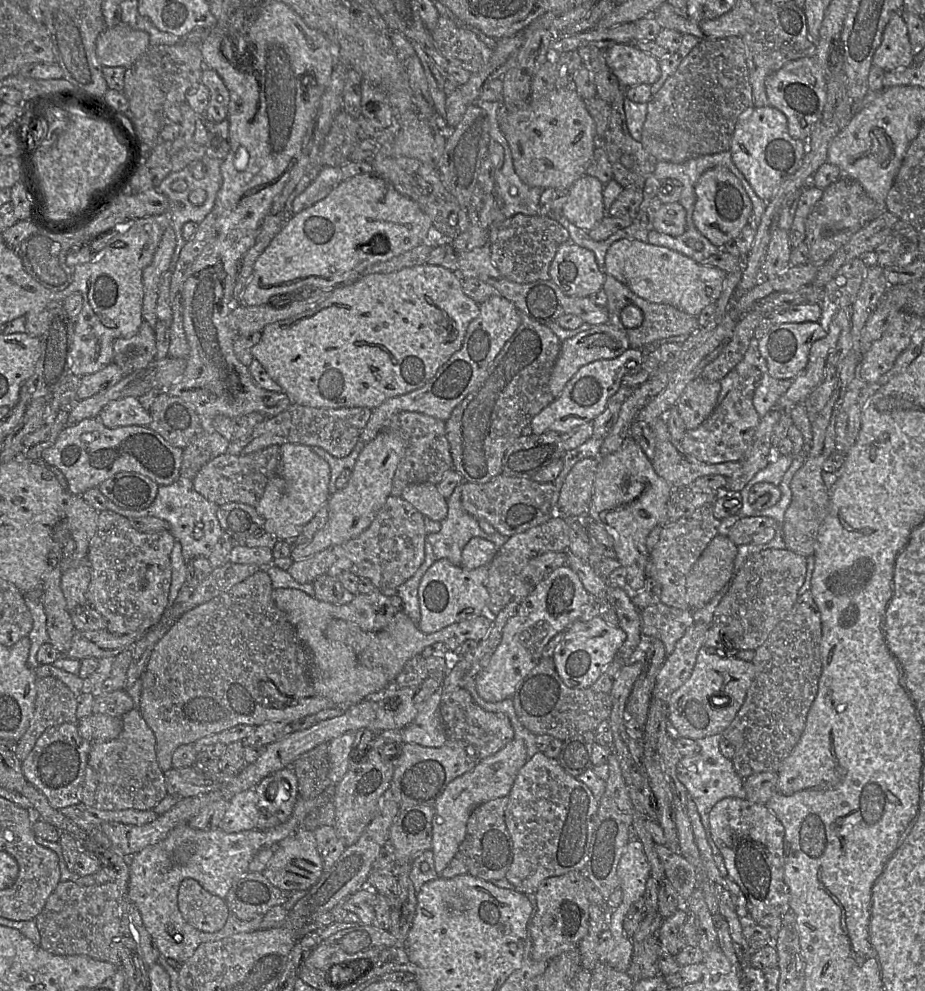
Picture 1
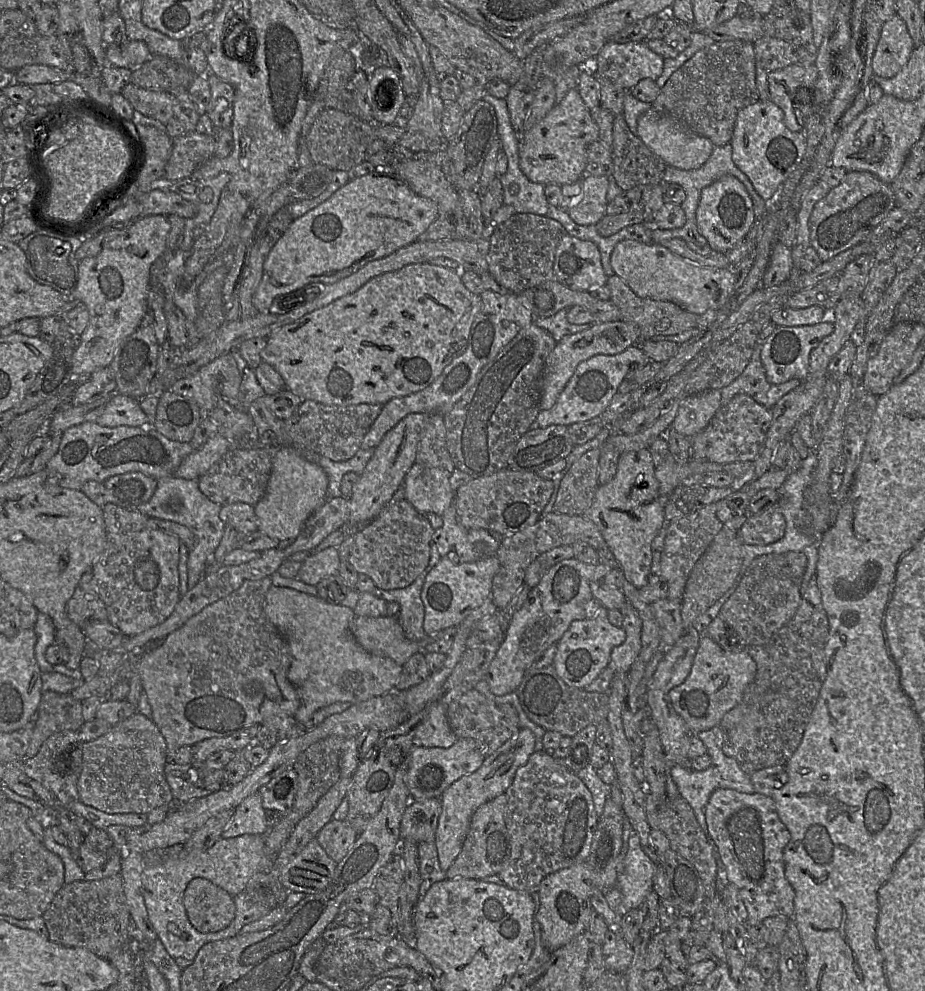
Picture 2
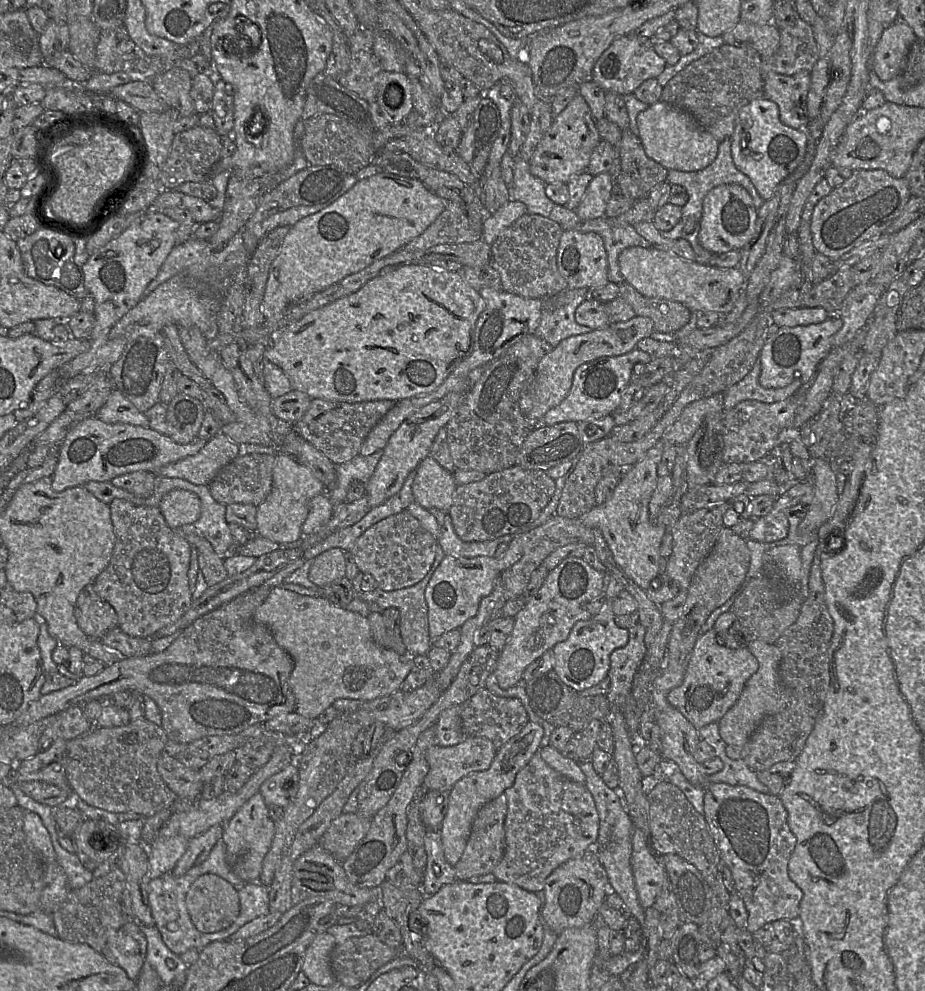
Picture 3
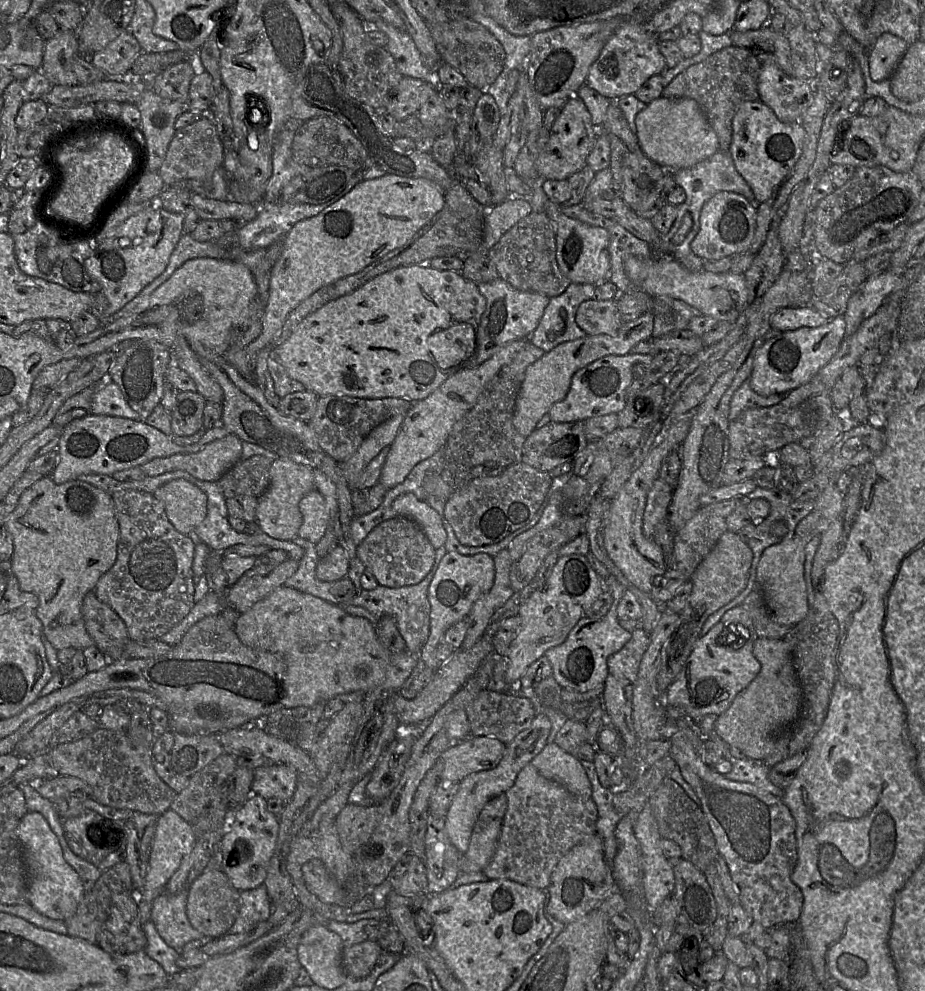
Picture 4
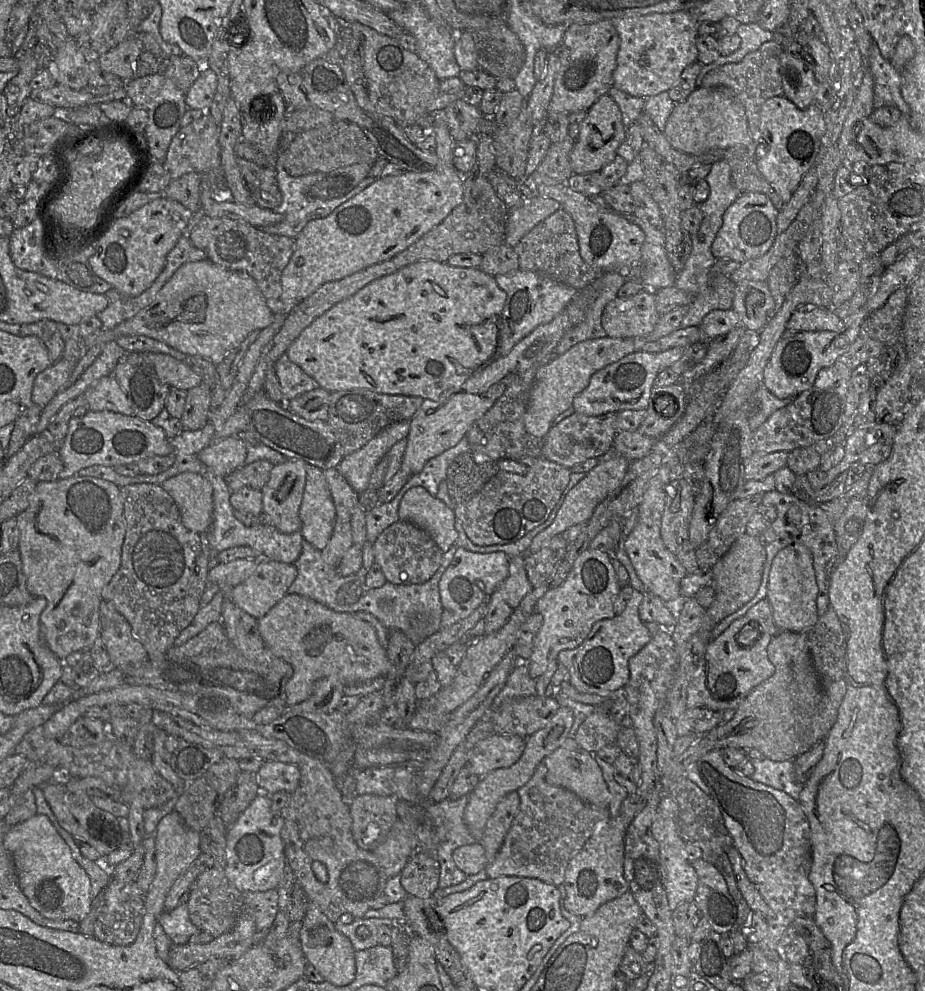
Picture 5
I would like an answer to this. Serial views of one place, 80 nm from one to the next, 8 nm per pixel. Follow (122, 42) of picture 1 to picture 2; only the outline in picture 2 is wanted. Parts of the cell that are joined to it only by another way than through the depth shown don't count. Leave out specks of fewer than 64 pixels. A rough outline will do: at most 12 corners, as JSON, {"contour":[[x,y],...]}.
{"contour":[[143,41],[105,47],[107,64],[134,70],[150,57]]}

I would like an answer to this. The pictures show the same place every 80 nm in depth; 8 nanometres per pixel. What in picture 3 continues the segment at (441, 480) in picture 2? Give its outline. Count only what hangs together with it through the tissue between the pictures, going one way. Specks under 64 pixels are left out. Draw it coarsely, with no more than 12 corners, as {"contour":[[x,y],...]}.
{"contour":[[431,456],[412,483],[415,502],[448,512],[457,486]]}

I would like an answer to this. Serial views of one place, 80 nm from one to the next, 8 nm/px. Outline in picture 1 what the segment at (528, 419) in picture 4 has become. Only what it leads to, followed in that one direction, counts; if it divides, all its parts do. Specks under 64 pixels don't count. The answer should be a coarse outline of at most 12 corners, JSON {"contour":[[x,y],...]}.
{"contour":[[609,323],[561,342],[549,380],[557,398],[582,366],[629,347]]}

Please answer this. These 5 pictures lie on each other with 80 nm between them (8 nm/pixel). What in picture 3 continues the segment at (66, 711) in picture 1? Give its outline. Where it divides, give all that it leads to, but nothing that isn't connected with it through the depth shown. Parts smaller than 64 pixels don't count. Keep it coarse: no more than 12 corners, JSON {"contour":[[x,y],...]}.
{"contour":[[82,705],[56,713],[43,732],[39,749],[55,740],[72,740],[96,724],[87,719]]}

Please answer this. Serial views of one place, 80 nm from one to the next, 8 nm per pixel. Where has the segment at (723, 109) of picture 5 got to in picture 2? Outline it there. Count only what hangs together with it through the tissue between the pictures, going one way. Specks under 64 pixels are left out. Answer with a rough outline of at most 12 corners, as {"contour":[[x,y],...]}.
{"contour":[[654,108],[637,136],[666,166],[701,167],[715,147]]}

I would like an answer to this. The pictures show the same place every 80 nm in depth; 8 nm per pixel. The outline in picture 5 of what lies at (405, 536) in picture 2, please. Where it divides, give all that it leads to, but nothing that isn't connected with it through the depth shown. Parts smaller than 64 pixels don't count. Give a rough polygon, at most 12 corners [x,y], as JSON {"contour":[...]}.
{"contour":[[400,519],[373,542],[386,581],[429,580],[444,554]]}

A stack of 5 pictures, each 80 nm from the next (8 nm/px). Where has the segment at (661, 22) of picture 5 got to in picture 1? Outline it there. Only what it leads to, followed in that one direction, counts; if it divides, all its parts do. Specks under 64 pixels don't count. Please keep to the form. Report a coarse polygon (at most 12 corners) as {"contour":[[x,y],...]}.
{"contour":[[632,43],[605,51],[623,89],[654,84],[659,60]]}

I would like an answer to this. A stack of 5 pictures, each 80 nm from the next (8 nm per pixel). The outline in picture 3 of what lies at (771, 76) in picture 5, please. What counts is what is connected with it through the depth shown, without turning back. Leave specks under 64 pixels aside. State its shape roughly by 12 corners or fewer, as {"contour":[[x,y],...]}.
{"contour":[[725,43],[676,74],[660,100],[721,143],[764,98],[761,57]]}

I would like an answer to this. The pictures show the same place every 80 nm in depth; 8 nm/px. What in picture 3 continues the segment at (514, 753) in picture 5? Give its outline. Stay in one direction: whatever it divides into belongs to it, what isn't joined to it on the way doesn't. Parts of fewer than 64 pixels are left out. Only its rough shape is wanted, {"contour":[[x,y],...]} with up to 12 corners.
{"contour":[[465,737],[430,747],[422,788],[450,791],[461,778],[487,770],[497,748]]}

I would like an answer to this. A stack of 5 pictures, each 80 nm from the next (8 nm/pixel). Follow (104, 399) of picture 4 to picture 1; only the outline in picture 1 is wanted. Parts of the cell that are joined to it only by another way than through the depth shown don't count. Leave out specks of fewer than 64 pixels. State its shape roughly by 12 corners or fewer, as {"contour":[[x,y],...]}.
{"contour":[[136,397],[109,402],[98,415],[107,428],[149,426]]}

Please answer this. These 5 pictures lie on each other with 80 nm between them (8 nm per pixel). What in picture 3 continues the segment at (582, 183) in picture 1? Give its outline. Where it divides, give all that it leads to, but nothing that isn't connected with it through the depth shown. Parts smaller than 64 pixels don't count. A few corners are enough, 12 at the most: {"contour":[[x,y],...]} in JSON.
{"contour":[[609,173],[593,176],[574,210],[581,220],[602,218],[611,199]]}

